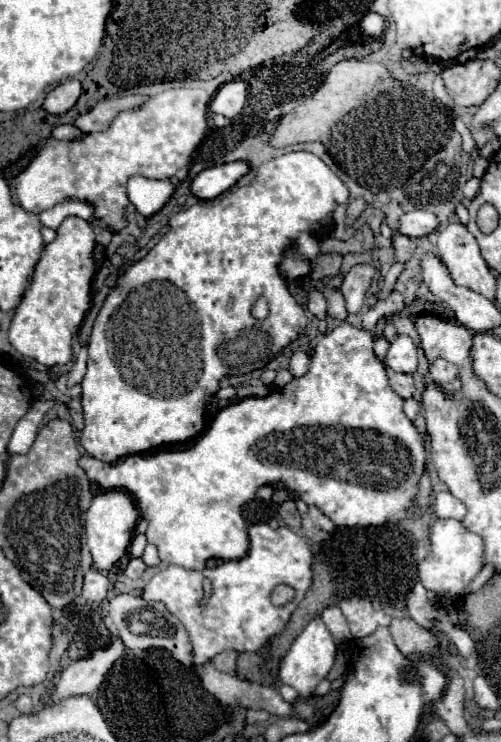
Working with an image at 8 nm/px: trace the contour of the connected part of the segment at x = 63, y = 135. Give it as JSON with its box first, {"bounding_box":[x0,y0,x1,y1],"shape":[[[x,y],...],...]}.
{"bounding_box":[52,124,82,140],"shape":[[[62,124],[52,130],[52,138],[56,138],[56,140],[70,140],[76,136],[82,136],[82,132],[78,128],[72,128],[70,124]]]}

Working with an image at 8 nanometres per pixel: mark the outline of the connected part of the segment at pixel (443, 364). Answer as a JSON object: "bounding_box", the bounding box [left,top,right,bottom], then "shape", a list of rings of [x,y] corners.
{"bounding_box":[424,358,462,398],"shape":[[[436,358],[434,362],[428,364],[424,380],[426,384],[436,384],[448,398],[454,398],[454,394],[462,388],[458,366],[446,362],[444,358]]]}

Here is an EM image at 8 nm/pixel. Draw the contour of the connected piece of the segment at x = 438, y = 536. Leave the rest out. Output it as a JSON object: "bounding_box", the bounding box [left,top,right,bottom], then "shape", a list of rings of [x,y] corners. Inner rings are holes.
{"bounding_box":[418,518,484,610],"shape":[[[438,518],[430,526],[430,552],[418,564],[418,578],[422,580],[426,590],[430,590],[432,594],[438,596],[438,606],[444,606],[450,610],[452,606],[458,606],[462,592],[468,588],[468,584],[480,572],[482,560],[484,560],[482,536],[466,530],[460,520]]]}

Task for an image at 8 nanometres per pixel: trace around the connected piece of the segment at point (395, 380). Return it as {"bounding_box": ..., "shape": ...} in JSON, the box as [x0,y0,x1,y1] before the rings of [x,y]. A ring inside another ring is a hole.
{"bounding_box":[388,370,414,398],"shape":[[[388,370],[388,378],[390,378],[392,390],[394,390],[400,398],[412,396],[412,392],[414,392],[412,374],[402,374],[402,372],[392,372],[392,370]]]}

